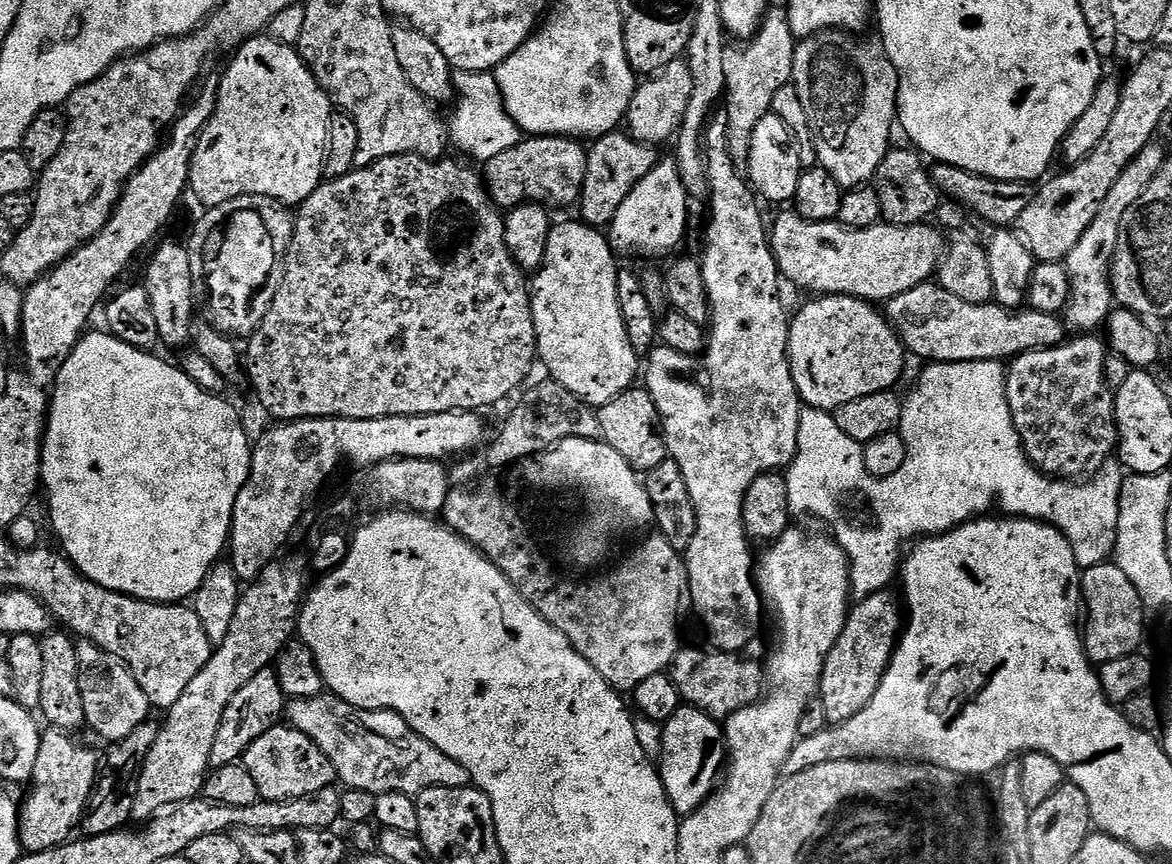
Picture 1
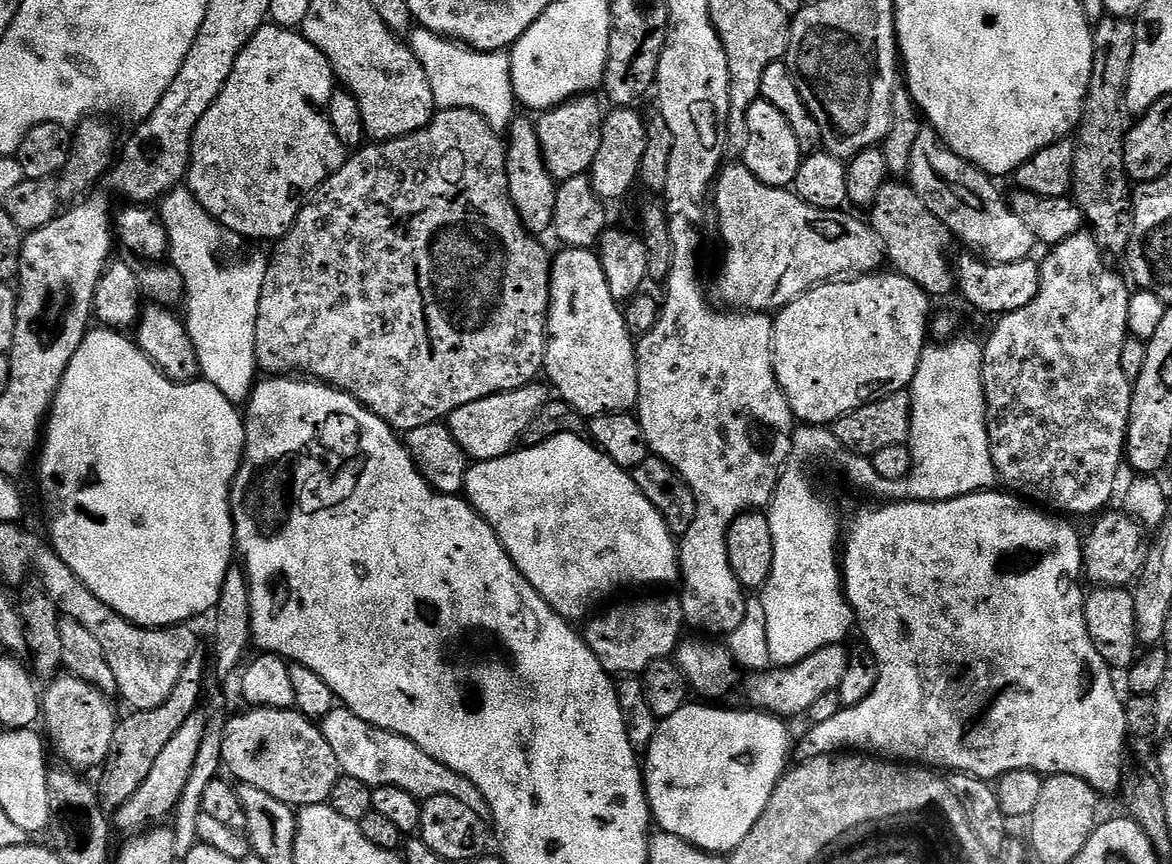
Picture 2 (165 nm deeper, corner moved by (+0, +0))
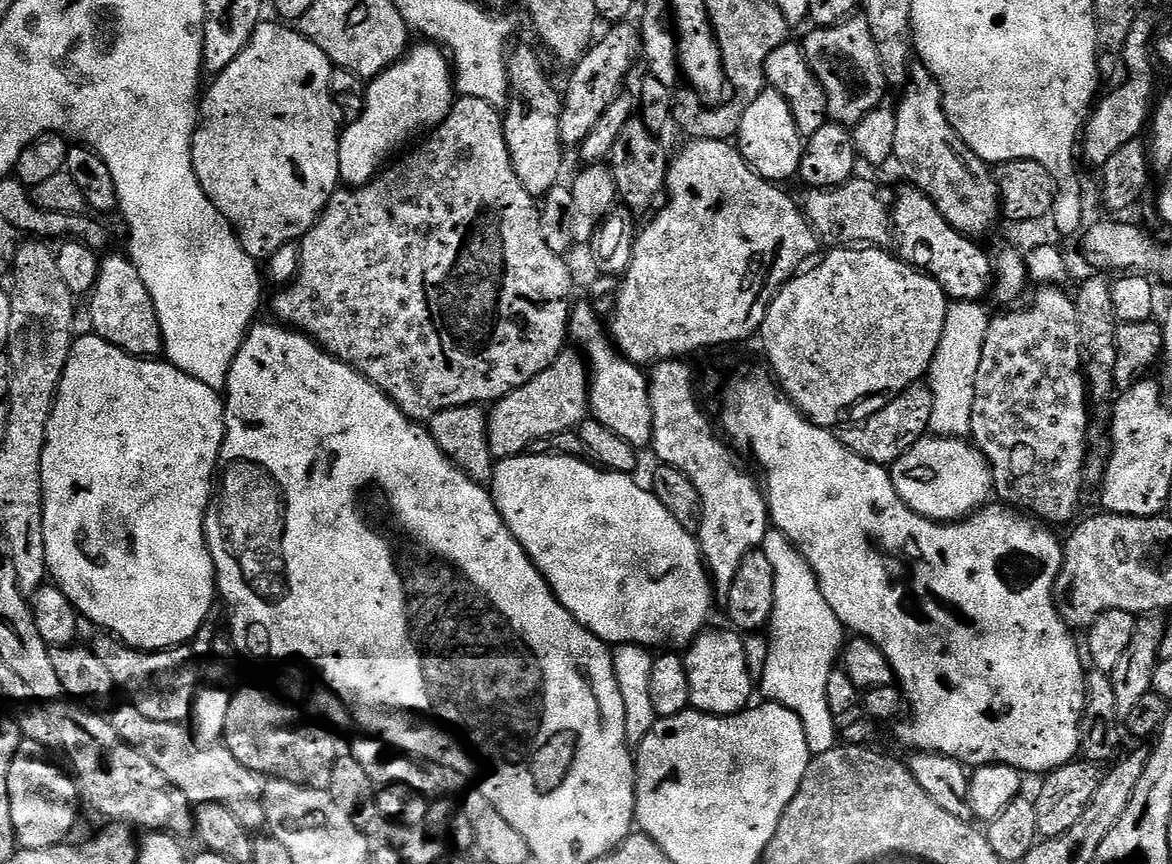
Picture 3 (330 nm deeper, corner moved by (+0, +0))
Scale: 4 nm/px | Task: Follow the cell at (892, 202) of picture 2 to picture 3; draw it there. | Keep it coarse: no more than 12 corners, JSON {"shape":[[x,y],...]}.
{"shape":[[872,180],[808,188],[828,246],[888,246],[892,209]]}

